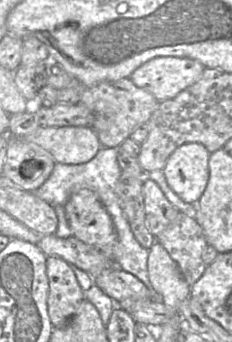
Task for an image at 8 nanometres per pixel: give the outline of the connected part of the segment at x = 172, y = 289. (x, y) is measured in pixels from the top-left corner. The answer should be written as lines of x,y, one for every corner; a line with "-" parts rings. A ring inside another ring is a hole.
158,242
148,249
148,277
152,289
162,297
162,302
171,308
179,309
181,302
190,295
191,286
185,281
177,263

